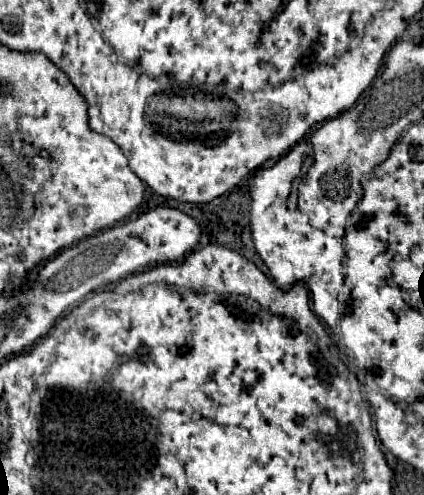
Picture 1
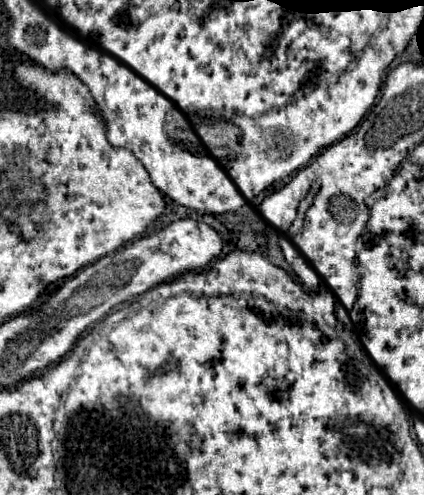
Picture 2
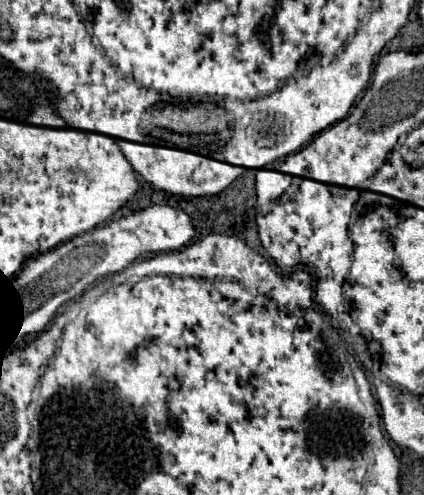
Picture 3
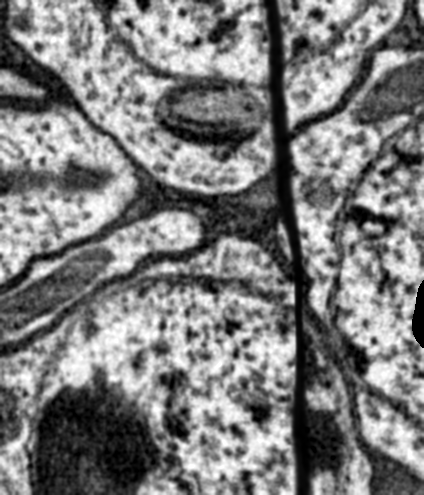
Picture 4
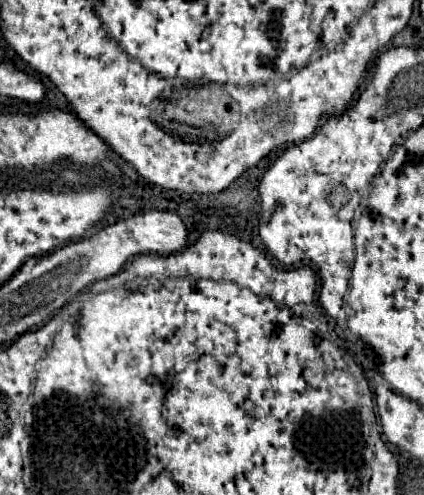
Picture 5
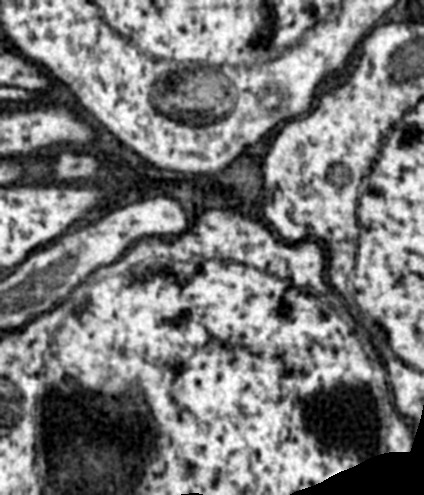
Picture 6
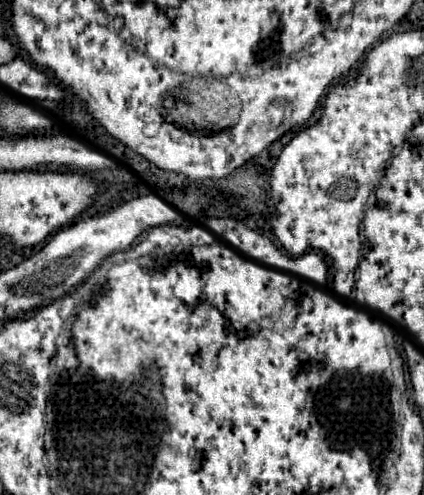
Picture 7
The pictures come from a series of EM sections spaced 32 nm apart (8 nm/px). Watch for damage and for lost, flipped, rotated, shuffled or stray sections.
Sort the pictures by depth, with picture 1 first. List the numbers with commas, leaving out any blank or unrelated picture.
1, 2, 3, 4, 5, 6, 7

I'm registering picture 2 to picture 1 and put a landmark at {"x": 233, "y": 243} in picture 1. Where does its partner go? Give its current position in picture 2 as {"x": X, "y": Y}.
{"x": 259, "y": 251}

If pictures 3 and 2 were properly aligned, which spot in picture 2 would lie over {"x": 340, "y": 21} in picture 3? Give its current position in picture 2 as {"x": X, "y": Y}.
{"x": 347, "y": 37}

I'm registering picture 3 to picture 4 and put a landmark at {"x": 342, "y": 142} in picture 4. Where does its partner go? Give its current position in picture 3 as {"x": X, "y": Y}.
{"x": 351, "y": 149}

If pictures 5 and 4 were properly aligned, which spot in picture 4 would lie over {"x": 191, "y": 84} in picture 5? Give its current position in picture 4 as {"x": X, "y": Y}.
{"x": 204, "y": 84}

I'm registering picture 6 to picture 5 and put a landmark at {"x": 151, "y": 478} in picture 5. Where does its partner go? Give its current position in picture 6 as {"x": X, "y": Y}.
{"x": 165, "y": 463}

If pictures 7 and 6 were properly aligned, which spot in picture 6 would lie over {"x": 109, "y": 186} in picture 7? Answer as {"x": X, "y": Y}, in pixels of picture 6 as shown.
{"x": 90, "y": 199}

